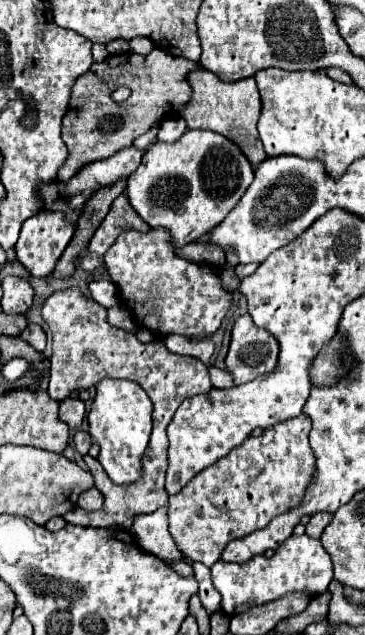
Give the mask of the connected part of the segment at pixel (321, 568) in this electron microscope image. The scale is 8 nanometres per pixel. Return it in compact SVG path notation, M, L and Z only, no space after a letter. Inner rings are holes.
M290 536L280 544L280 548L274 552L274 556L256 556L258 564L230 564L224 560L218 560L212 566L212 582L216 590L222 594L222 610L230 616L240 614L234 604L242 602L242 612L250 610L252 606L266 604L270 600L276 600L288 592L308 592L308 594L322 594L328 584L332 582L332 560L328 552L322 548L320 540L314 540L310 536Z

